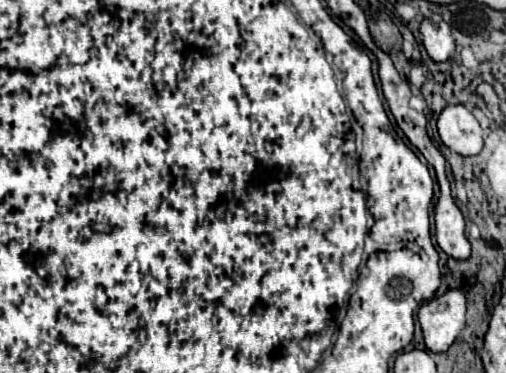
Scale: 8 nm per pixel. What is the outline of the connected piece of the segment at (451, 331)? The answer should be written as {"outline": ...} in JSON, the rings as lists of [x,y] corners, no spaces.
{"outline":[[[446,291],[442,297],[436,297],[428,303],[424,303],[420,307],[418,319],[422,325],[422,333],[424,333],[424,343],[432,353],[444,353],[450,349],[450,345],[454,343],[454,339],[458,337],[458,333],[464,329],[464,315],[466,315],[466,299],[462,295],[462,291]]]}

